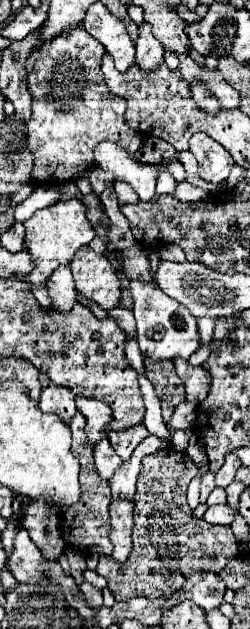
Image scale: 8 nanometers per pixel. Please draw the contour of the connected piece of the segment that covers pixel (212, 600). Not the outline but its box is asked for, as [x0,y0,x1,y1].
[183,572,225,612]

